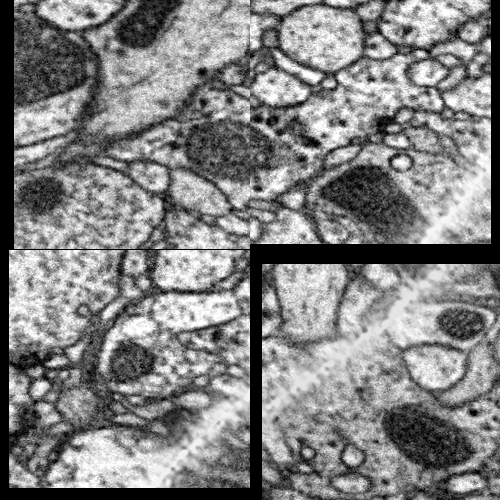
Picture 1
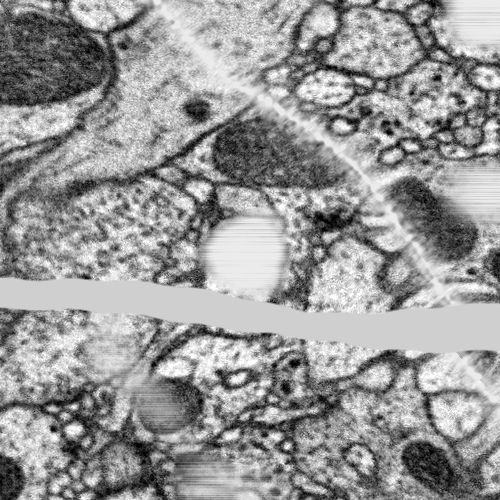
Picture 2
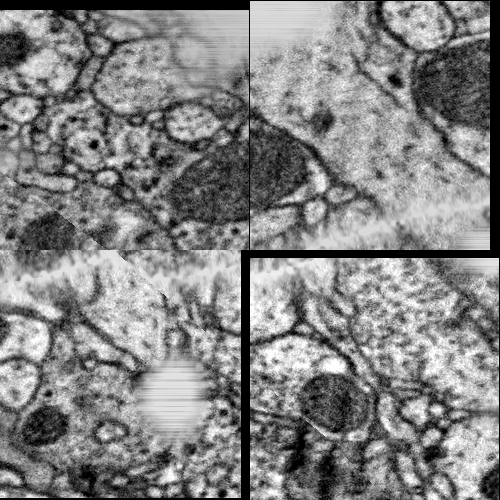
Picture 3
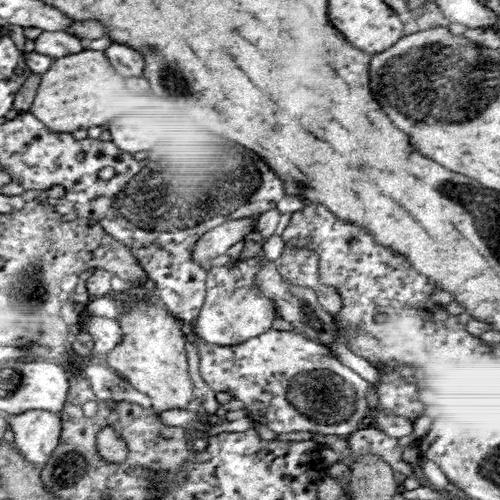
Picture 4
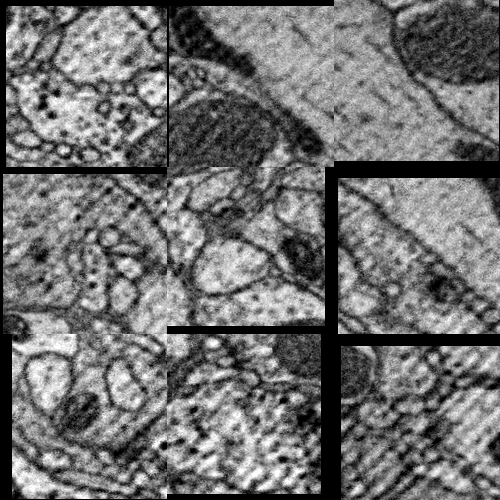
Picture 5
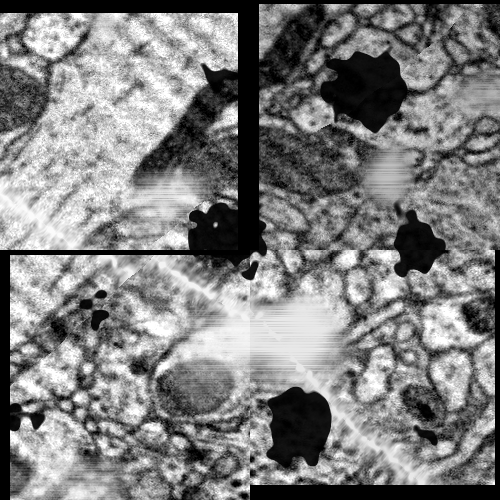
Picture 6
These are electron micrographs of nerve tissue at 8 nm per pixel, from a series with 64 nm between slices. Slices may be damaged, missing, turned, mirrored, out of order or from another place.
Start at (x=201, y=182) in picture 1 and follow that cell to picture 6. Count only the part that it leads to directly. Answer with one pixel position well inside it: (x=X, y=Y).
(x=286, y=215)

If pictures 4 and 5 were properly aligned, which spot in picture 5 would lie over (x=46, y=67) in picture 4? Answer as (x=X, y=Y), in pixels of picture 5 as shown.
(x=72, y=17)

